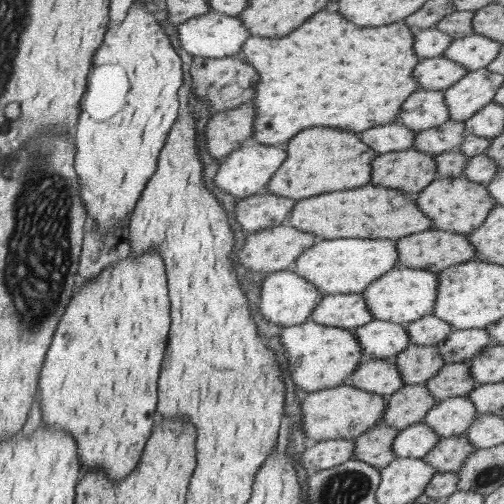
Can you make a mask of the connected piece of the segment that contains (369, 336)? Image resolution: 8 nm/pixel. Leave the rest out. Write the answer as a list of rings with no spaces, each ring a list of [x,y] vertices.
[[[372,320],[354,330],[365,359],[392,360],[410,346],[411,340],[404,324]]]

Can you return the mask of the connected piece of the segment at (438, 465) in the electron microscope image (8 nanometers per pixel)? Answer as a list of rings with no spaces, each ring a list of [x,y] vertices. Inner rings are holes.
[[[465,431],[460,435],[442,437],[421,459],[438,473],[457,473],[466,457],[475,450]]]

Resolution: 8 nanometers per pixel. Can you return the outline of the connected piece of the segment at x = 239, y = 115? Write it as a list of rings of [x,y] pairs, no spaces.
[[[246,102],[233,109],[213,113],[204,130],[206,152],[210,156],[222,160],[251,141],[256,118],[252,106],[252,102]]]

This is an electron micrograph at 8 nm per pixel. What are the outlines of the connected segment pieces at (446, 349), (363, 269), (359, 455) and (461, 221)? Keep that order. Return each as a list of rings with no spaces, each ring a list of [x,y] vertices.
[[[468,328],[453,330],[436,345],[445,365],[448,365],[468,362],[490,344],[494,343],[485,328]]]
[[[321,239],[302,252],[290,269],[313,284],[322,296],[354,294],[362,293],[373,280],[398,266],[397,258],[396,239]]]
[[[380,422],[375,427],[355,437],[355,447],[351,458],[366,462],[378,469],[397,459],[392,443],[399,433],[396,428]]]
[[[436,178],[426,188],[415,194],[417,207],[431,220],[432,228],[470,235],[488,216],[497,202],[490,196],[486,184],[458,178]]]

